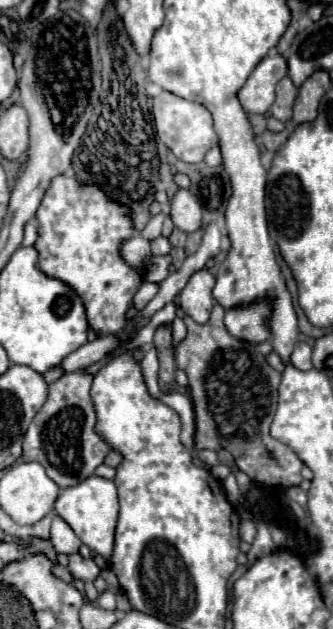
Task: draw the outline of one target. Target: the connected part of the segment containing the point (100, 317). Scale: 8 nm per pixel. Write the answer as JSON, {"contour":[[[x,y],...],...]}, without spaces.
{"contour":[[[58,175],[50,189],[46,191],[42,205],[36,213],[38,219],[38,241],[36,241],[36,251],[40,253],[40,269],[48,273],[50,277],[56,277],[64,283],[68,283],[82,299],[86,305],[88,313],[88,323],[92,329],[98,329],[100,335],[106,333],[118,333],[126,325],[126,309],[130,307],[130,301],[138,289],[140,283],[140,273],[132,267],[128,267],[122,257],[118,255],[118,247],[124,239],[130,239],[134,235],[132,221],[128,217],[128,207],[112,201],[98,185],[82,185],[76,181],[74,175]]]}

